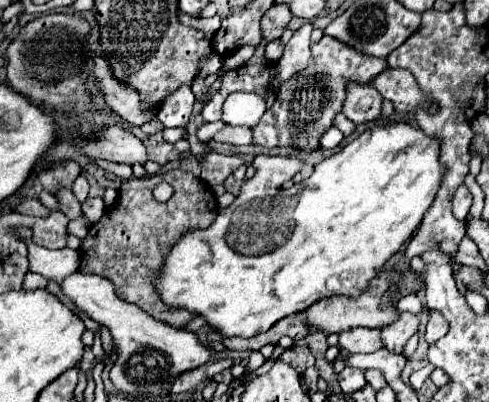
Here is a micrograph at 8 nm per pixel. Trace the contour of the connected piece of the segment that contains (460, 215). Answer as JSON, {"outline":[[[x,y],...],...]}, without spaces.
{"outline":[[[460,185],[458,191],[454,193],[454,199],[452,199],[452,213],[454,213],[454,217],[464,221],[468,211],[470,211],[470,205],[472,205],[472,195],[466,189],[466,185]]]}

